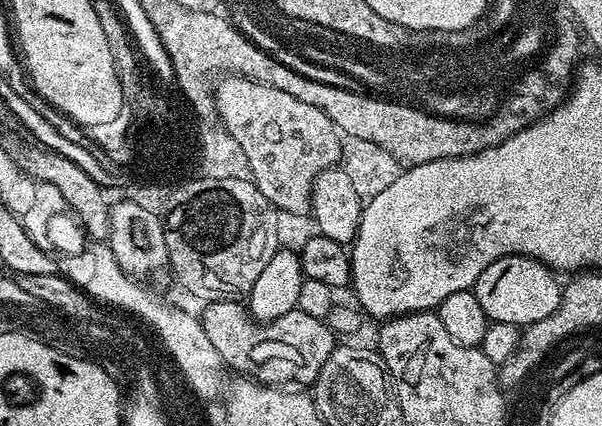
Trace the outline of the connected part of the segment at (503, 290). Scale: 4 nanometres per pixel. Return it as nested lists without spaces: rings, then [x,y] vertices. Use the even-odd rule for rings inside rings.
[[[504,255],[491,261],[491,265],[472,280],[471,290],[490,323],[507,321],[507,325],[524,329],[535,321],[543,321],[543,317],[551,317],[551,313],[559,309],[563,283],[556,278],[560,279],[553,268],[538,259],[526,255]]]

